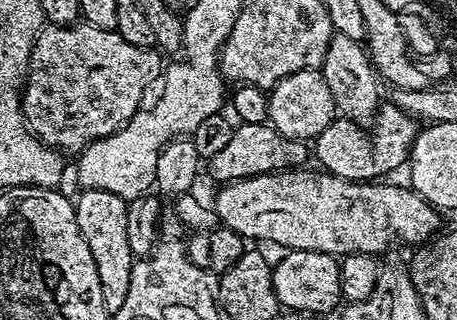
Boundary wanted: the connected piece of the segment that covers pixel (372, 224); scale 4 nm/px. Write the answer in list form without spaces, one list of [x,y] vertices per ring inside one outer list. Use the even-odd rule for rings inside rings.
[[[308,170],[264,172],[260,176],[227,181],[214,201],[219,223],[234,230],[248,242],[269,240],[272,244],[281,244],[284,250],[325,252],[337,258],[352,256],[356,252],[376,256],[396,243],[420,246],[441,231],[441,213],[412,191],[411,187],[399,188],[396,184],[385,182],[357,182],[332,176],[325,170],[304,171]]]

